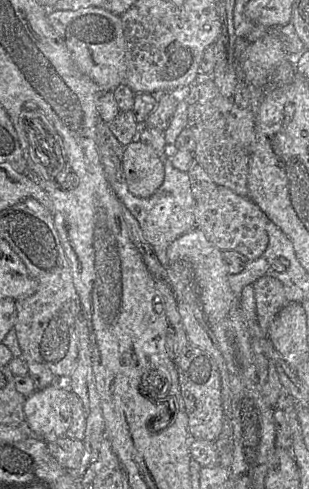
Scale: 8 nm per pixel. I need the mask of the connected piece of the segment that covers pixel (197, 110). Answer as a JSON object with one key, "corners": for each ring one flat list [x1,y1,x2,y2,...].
{"corners":[[211,77,198,78,184,90,188,103,187,127,194,134,195,163,199,164,218,185,248,197,248,172,255,114,250,108,238,107,233,98,224,97]]}

